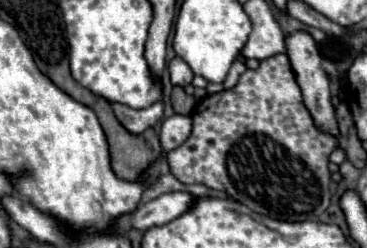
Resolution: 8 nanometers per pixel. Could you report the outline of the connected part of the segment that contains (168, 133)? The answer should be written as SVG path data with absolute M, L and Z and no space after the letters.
M172 115L164 119L160 129L160 143L162 149L168 153L180 147L192 133L192 119L188 115Z

